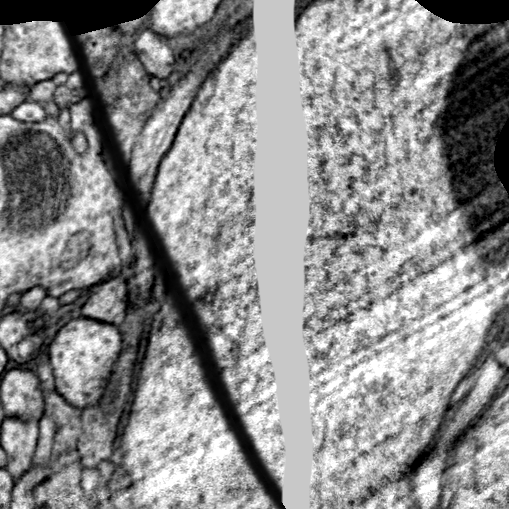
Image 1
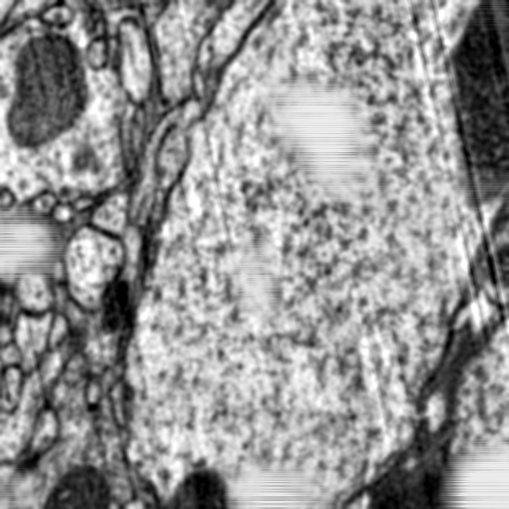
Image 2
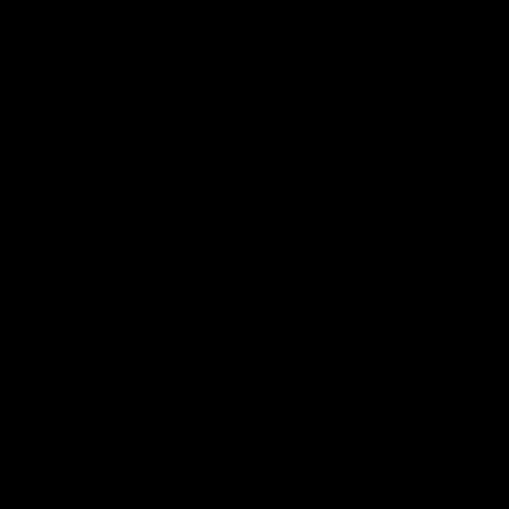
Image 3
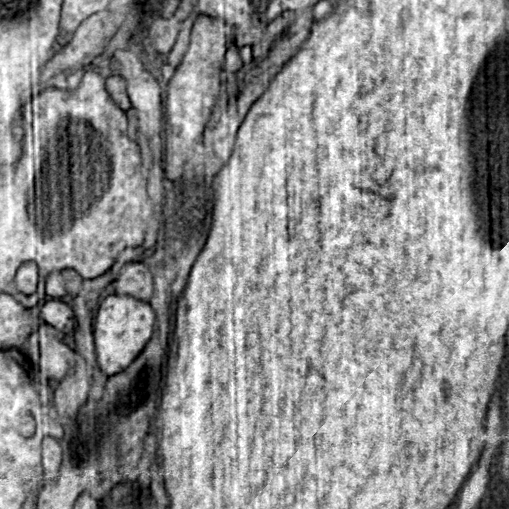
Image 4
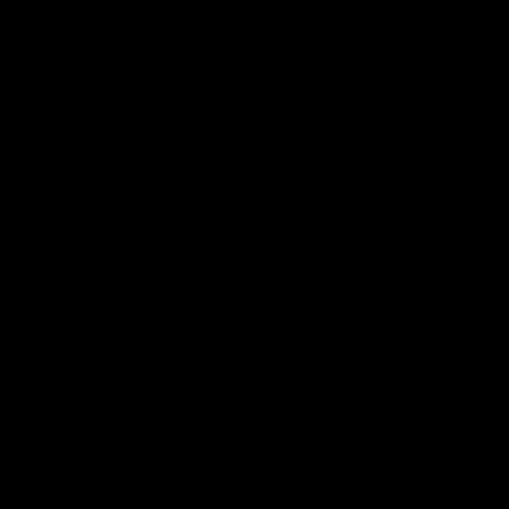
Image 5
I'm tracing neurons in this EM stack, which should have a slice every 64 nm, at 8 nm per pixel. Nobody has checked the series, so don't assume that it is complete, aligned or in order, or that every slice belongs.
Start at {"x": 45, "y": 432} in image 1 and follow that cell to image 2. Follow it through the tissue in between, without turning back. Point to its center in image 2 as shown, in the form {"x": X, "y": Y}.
{"x": 61, "y": 327}

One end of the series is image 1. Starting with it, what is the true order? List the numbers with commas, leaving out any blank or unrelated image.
1, 2, 4

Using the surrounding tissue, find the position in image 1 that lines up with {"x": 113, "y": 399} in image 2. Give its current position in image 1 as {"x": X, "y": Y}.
{"x": 110, "y": 491}

